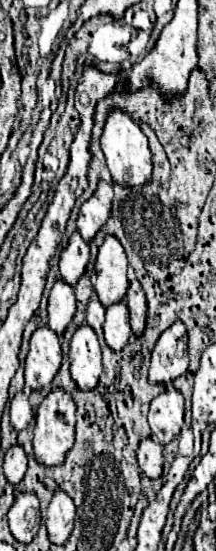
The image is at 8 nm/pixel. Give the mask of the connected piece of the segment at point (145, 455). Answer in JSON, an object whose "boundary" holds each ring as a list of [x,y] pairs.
{"boundary":[[[152,437],[140,441],[140,445],[138,445],[138,465],[140,465],[142,473],[150,479],[158,479],[162,475],[162,465],[164,465],[162,445],[156,443]]]}

